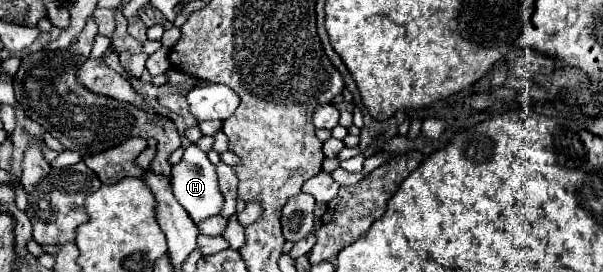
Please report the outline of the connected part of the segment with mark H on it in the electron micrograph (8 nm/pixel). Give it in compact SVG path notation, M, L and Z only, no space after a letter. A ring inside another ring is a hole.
M189 145L185 149L183 159L177 165L173 165L173 171L171 171L171 189L173 189L175 199L181 203L181 207L189 213L189 217L195 223L199 223L199 221L203 221L203 219L207 219L211 215L217 215L221 205L223 205L223 195L219 193L215 165L195 145Z

